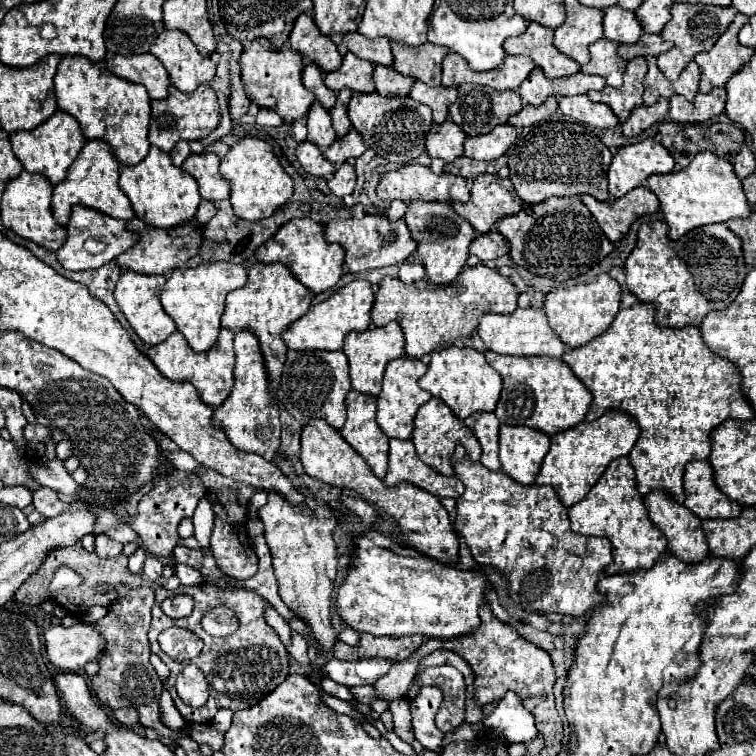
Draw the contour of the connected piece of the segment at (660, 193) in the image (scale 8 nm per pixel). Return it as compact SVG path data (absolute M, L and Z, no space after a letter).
M699 152L685 170L669 172L665 176L655 174L647 182L661 202L671 240L679 240L697 226L749 216L749 204L745 200L745 192L741 190L741 180L733 172L733 164L715 154Z

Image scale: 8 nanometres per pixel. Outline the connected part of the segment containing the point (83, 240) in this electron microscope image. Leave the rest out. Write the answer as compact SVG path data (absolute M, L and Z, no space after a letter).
M73 206L71 220L67 224L67 240L65 244L57 250L57 260L65 270L93 270L101 268L103 264L115 260L119 254L123 254L127 248L131 248L137 242L137 234L129 232L125 228L123 220L107 218L107 214L101 214L93 208L87 206Z

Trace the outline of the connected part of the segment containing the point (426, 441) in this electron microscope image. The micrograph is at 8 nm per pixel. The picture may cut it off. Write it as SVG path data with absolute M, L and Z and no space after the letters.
M431 398L423 408L417 410L413 424L415 424L415 428L413 428L411 440L413 440L413 444L415 444L417 456L419 456L429 468L437 470L439 474L443 474L443 476L453 476L451 456L453 456L453 450L455 450L457 442L461 442L461 444L467 448L467 452L469 452L469 456L471 456L473 460L479 460L479 456L481 456L481 446L479 446L477 438L475 438L475 436L469 436L471 432L467 430L467 426L465 426L459 418L453 416L453 412L449 410L449 406L447 406L443 400Z

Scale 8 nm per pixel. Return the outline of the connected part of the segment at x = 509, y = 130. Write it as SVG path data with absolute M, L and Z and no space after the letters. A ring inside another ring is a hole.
M503 124L503 126L495 126L489 134L483 136L473 136L465 140L465 156L473 158L473 160L497 160L501 158L507 148L515 142L517 132L513 126Z

